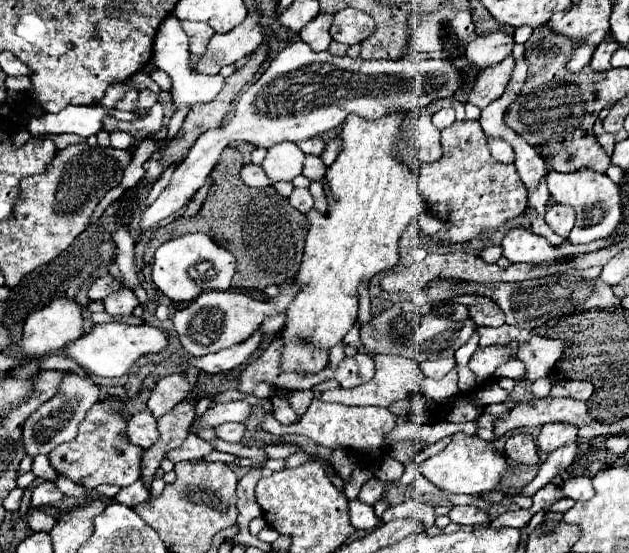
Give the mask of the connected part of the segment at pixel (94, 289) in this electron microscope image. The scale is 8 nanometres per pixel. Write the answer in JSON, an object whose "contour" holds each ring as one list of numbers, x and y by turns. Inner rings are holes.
{"contour":[[101,274,95,280,91,280,89,290,87,290,87,298,89,300,105,300,109,294,117,292,121,288,121,284,117,280,113,280,109,274]]}

